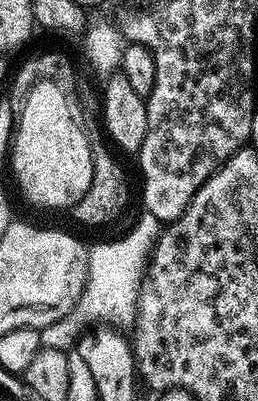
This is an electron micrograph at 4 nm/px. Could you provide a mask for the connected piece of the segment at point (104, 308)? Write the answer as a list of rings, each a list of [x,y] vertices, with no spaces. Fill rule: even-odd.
[[[136,227],[125,239],[117,243],[100,243],[88,253],[88,283],[80,295],[75,314],[89,315],[96,321],[120,323],[133,314],[140,285],[146,274],[146,256],[154,246],[154,231],[148,227]]]

